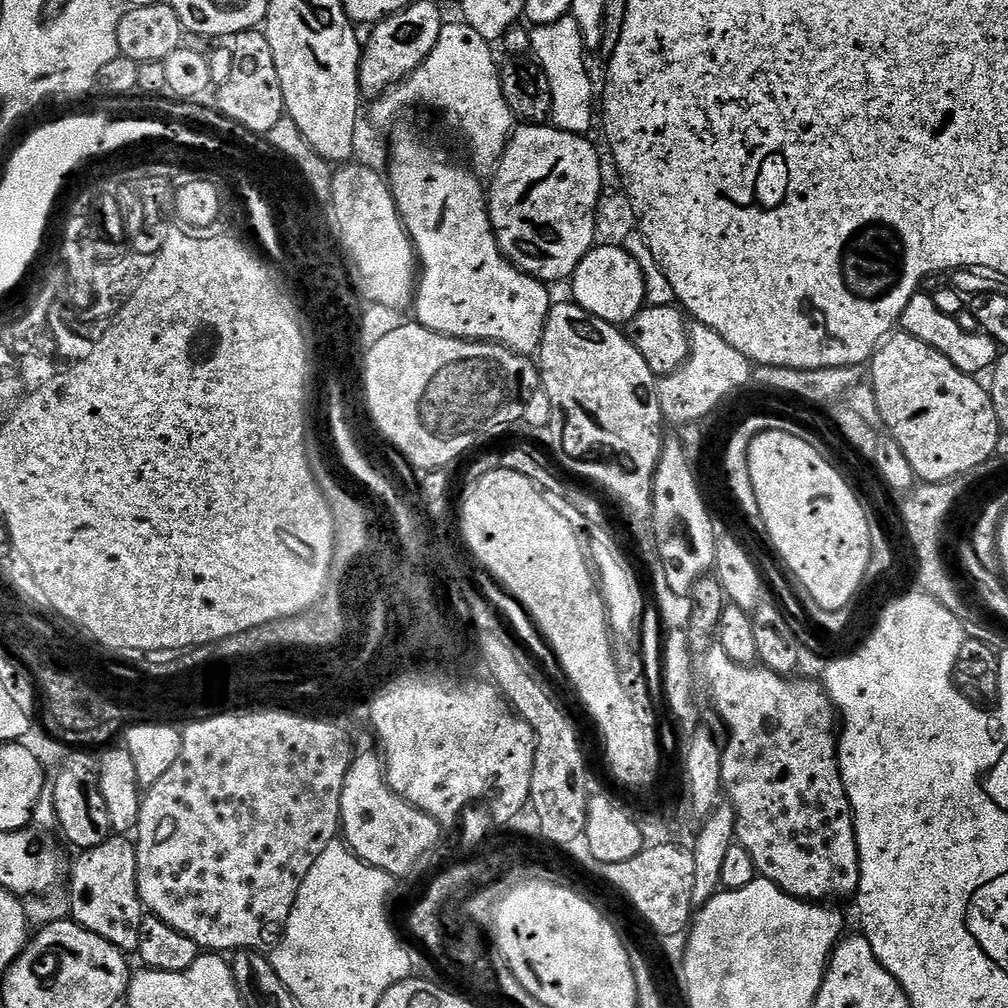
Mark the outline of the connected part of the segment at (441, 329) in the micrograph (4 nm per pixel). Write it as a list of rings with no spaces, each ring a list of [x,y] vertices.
[[[500,252],[490,253],[488,264],[482,265],[481,268],[476,260],[470,261],[468,268],[472,272],[477,271],[476,277],[460,276],[457,280],[419,281],[418,295],[414,300],[415,319],[418,323],[423,328],[429,328],[443,336],[452,336],[455,340],[482,340],[486,344],[503,344],[520,356],[535,357],[540,351],[548,312],[554,303],[554,297],[548,293],[548,288],[544,285],[547,283],[535,275],[532,277],[528,272],[519,272]]]

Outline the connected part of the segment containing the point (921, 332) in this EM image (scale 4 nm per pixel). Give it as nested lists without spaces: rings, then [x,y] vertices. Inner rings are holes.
[[[918,294],[910,300],[910,306],[906,306],[899,327],[906,334],[918,338],[918,342],[926,342],[926,346],[938,350],[938,354],[950,358],[950,362],[954,362],[954,366],[958,366],[962,374],[979,377],[980,372],[987,373],[996,365],[996,360],[1002,355],[1002,349],[994,338],[984,331],[971,332],[970,329],[963,328],[960,323],[957,317],[942,314],[942,310],[934,306],[931,295]]]

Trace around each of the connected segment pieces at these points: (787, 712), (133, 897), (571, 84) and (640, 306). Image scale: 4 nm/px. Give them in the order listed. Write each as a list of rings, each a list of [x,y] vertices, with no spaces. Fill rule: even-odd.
[[[708,646],[703,649],[704,657],[700,660],[700,676],[712,695],[712,704],[718,715],[724,719],[728,727],[728,740],[723,745],[722,770],[720,778],[723,791],[730,801],[736,815],[736,843],[754,858],[757,873],[763,879],[774,882],[786,894],[798,897],[799,900],[813,902],[836,902],[839,896],[855,897],[860,881],[860,855],[856,845],[856,824],[852,820],[852,807],[846,794],[846,786],[840,773],[840,757],[838,755],[838,713],[828,693],[824,691],[823,683],[812,678],[789,678],[779,676],[763,666],[749,666],[734,662],[718,646]]]
[[[120,834],[109,836],[106,842],[102,842],[93,848],[83,849],[79,853],[76,865],[72,868],[72,885],[68,892],[72,895],[71,919],[75,920],[81,928],[98,934],[98,938],[106,938],[114,947],[125,954],[136,952],[138,938],[140,937],[140,923],[144,920],[146,909],[140,903],[138,894],[138,882],[136,881],[136,845],[131,839]]]
[[[569,14],[554,23],[535,25],[530,31],[531,53],[546,73],[553,96],[551,123],[564,132],[591,133],[592,80],[586,68],[584,36],[575,16]]]
[[[623,246],[600,247],[593,247],[584,255],[584,260],[576,267],[575,276],[571,277],[575,303],[608,324],[627,326],[646,307],[648,291],[644,271]]]

